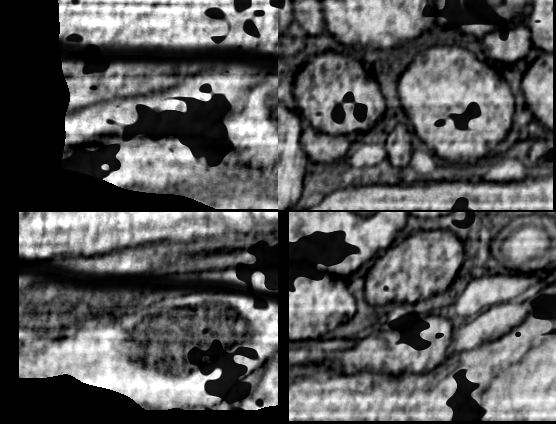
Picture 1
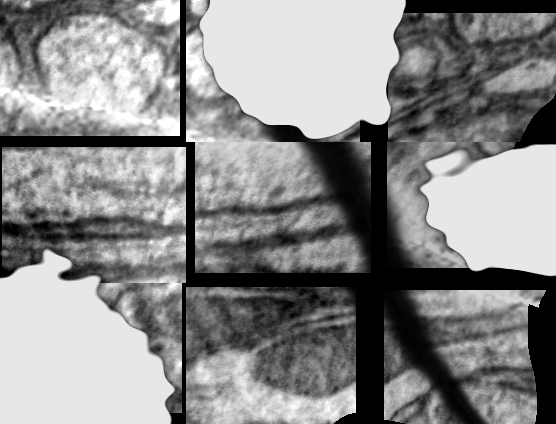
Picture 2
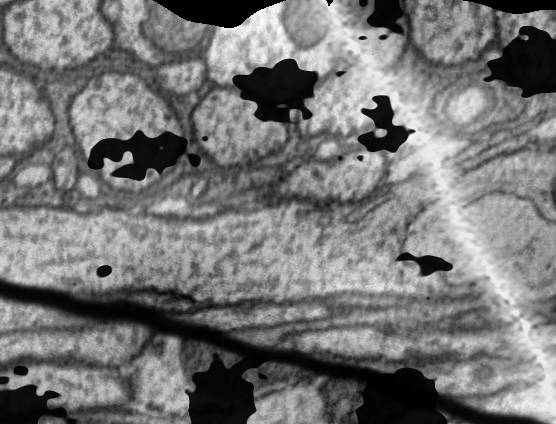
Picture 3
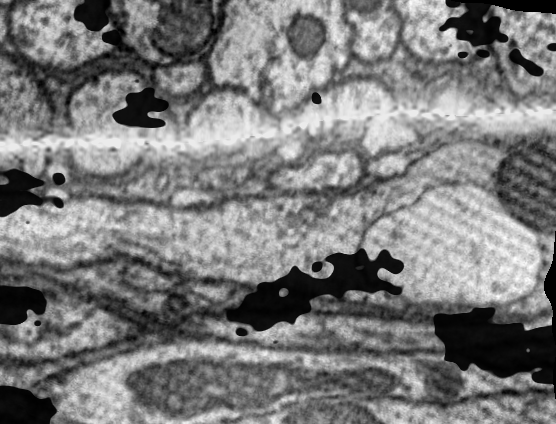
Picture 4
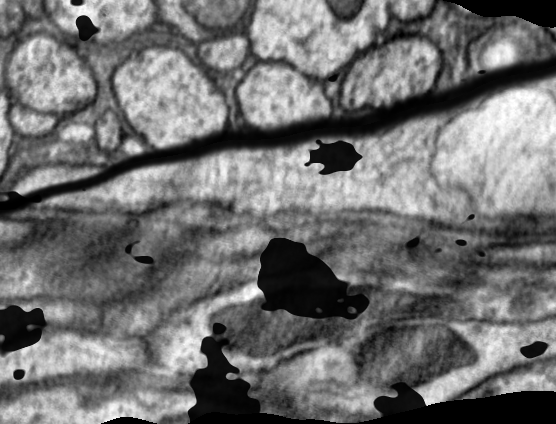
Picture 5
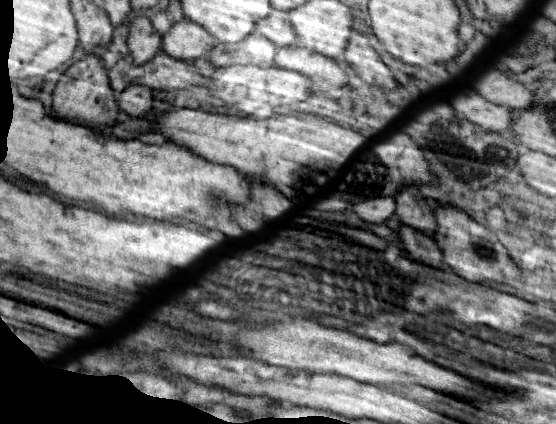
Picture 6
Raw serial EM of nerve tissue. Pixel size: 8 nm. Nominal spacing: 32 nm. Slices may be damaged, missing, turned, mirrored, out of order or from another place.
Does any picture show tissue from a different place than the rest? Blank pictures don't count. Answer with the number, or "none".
6

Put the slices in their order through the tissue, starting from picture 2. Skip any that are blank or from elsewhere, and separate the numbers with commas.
2, 1, 3, 5, 4

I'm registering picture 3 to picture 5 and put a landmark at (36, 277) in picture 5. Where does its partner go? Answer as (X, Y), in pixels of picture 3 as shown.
(13, 313)

